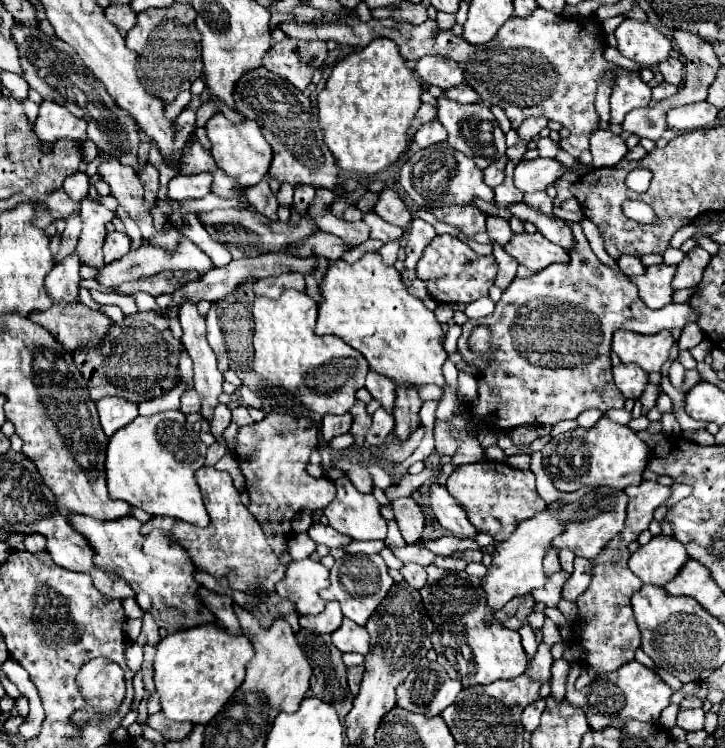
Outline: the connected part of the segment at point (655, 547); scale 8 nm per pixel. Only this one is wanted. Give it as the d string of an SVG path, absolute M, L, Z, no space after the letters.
M655 536L649 544L631 554L629 568L635 576L641 578L643 584L663 586L679 574L685 562L687 552L683 544L679 544L675 538Z

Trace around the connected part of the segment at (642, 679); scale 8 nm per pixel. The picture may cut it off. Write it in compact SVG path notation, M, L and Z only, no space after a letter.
M637 660L623 664L619 670L615 672L607 672L601 674L593 686L593 682L589 686L585 686L583 690L573 690L569 688L565 698L571 706L577 706L585 712L587 722L593 730L603 730L607 726L613 728L623 728L625 722L623 720L643 720L643 722L651 722L655 724L659 720L659 714L663 708L669 706L673 690L647 666L639 664Z

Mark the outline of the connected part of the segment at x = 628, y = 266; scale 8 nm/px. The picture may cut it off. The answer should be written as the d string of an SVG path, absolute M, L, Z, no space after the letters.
M621 256L619 260L617 260L617 264L619 264L619 268L623 270L623 274L627 274L627 276L637 276L637 274L643 274L647 268L643 266L643 262L641 262L641 258L637 258L637 256Z

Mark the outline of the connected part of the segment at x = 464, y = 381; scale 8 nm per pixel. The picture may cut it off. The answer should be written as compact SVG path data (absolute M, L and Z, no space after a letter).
M459 372L459 390L457 390L459 398L463 402L471 402L477 396L477 380L475 376L469 376L465 372Z

